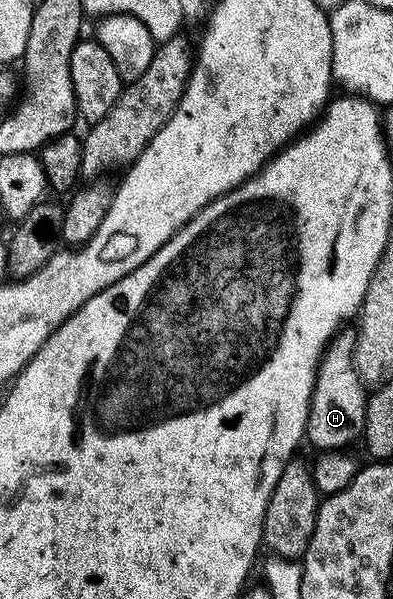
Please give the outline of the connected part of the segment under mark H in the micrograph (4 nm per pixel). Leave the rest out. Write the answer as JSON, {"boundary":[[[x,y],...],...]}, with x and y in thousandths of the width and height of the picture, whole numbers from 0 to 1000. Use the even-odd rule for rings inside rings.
{"boundary":[[[870,551],[845,564],[845,573],[824,584],[824,594],[814,599],[814,616],[804,621],[804,636],[794,653],[794,669],[784,686],[784,713],[779,716],[781,740],[796,741],[804,751],[875,751],[919,733],[926,726],[926,693],[936,676],[931,643],[916,634],[898,608],[898,588],[906,578],[906,554]]]}

